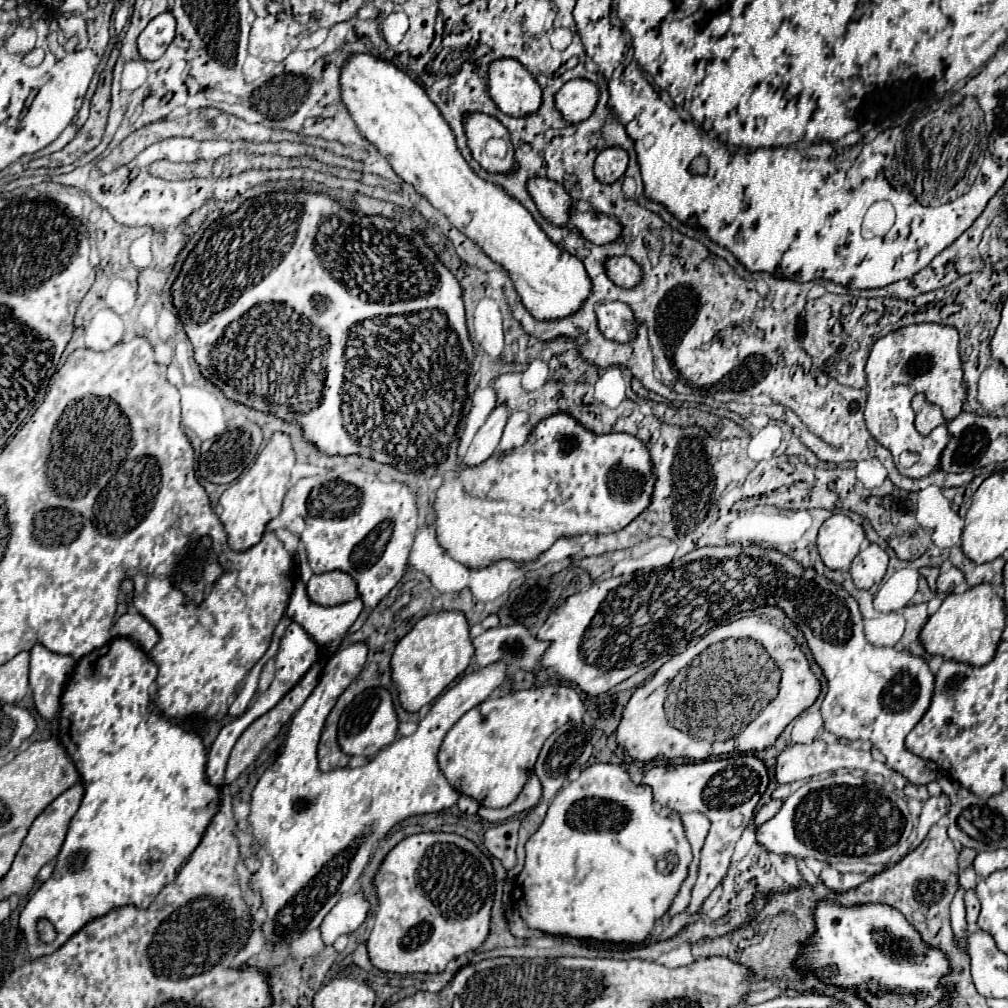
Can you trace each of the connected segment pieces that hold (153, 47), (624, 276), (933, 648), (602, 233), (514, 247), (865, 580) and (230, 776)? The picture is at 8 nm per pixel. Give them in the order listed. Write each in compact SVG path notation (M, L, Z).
M170 11L154 17L138 37L138 51L146 61L156 61L164 55L176 35L176 19Z
M626 255L606 259L606 275L610 281L614 281L616 285L626 287L626 289L638 285L642 279L640 267Z
M980 583L964 593L950 593L940 609L928 619L920 633L920 641L930 655L944 655L970 665L986 665L994 659L1000 635L1006 627L1004 599L990 587L990 583Z
M576 207L570 209L570 225L578 229L578 233L596 245L616 241L620 235L620 223L608 215L596 211L578 211Z
M356 53L356 55L350 55L348 61L342 65L340 93L360 135L368 139L384 155L384 159L392 165L398 177L414 185L414 189L420 195L424 195L436 209L440 209L458 231L470 237L494 263L502 265L508 271L510 279L514 281L516 291L522 297L524 307L536 319L540 321L564 319L582 307L592 287L582 261L572 257L568 251L560 249L558 245L554 245L546 237L546 233L538 227L538 223L528 213L528 209L524 209L500 185L484 181L472 171L472 167L466 163L466 159L458 151L454 133L450 131L448 123L442 119L438 107L430 101L426 91L410 75L398 69L392 61L378 59L370 53Z
M870 543L854 557L850 575L858 589L870 589L872 585L882 581L886 567L888 567L888 553L880 545Z
M316 663L304 677L302 677L302 681L272 709L272 711L268 711L266 715L262 715L260 719L256 719L242 735L240 735L240 739L238 739L238 743L234 745L234 749L232 749L232 753L230 753L230 759L228 759L228 767L226 767L226 785L230 785L230 783L234 783L236 779L238 779L238 775L240 773L244 773L246 769L248 769L248 765L250 763L254 763L256 759L258 759L258 755L262 753L262 749L278 735L278 731L282 729L282 725L284 723L288 723L290 721L290 717L304 705L304 701L308 699L308 695L312 693L312 689L316 687L316 683L318 683L318 679L320 679L320 675L322 675L322 663Z

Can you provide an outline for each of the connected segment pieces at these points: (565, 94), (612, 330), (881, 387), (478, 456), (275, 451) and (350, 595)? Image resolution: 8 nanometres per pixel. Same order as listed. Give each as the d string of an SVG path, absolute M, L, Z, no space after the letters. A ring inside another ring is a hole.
M570 79L554 97L556 109L566 123L588 119L598 103L598 87L588 79Z
M608 301L596 307L598 327L604 337L618 343L630 341L630 335L636 335L636 319L632 309L622 301Z
M920 323L920 325L900 327L892 333L888 333L886 337L878 339L870 351L870 357L866 363L866 381L868 381L868 401L866 401L864 417L866 417L866 427L868 427L870 435L892 453L894 465L902 475L920 479L920 477L932 473L940 463L942 449L950 441L950 433L942 425L942 427L936 427L926 437L920 435L914 427L914 411L910 407L910 401L916 393L924 393L930 403L938 403L944 409L944 415L948 421L954 419L962 411L962 403L966 399L966 389L962 385L962 363L960 363L960 355L958 355L958 331L954 327L946 327L946 325L938 325L938 323ZM902 455L914 455L914 459L910 463L904 463Z
M506 403L498 405L486 419L486 423L478 429L472 445L468 447L468 453L464 457L466 465L480 465L482 461L486 461L498 447L500 437L504 433L504 427L508 423L510 411L506 407Z
M274 433L266 447L256 457L254 467L242 473L238 481L228 485L228 489L220 497L220 505L224 507L220 519L228 533L228 543L234 551L246 551L256 545L270 519L274 519L282 509L282 499L290 489L290 469L294 465L294 451L290 445L290 437L282 433Z
M344 571L312 575L308 581L308 597L318 605L340 605L358 597L354 579Z

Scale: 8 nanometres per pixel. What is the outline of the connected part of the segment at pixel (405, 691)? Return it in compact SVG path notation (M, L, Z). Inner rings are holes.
M442 611L422 617L410 633L400 639L390 661L392 681L398 689L398 699L404 711L416 713L422 705L432 703L458 675L464 673L472 657L474 645L464 613Z

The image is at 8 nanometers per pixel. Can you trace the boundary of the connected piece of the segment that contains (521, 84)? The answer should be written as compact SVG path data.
M496 59L488 65L488 93L512 117L536 113L542 103L540 85L518 59Z

